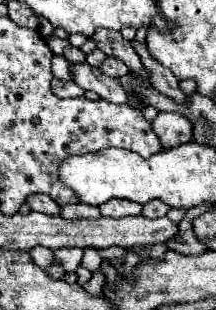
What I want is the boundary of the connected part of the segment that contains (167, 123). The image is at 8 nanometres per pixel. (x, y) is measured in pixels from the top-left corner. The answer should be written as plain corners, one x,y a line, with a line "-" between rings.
158,113
152,121
152,129
160,137
164,149
178,147
192,139
192,125
186,117
178,113

